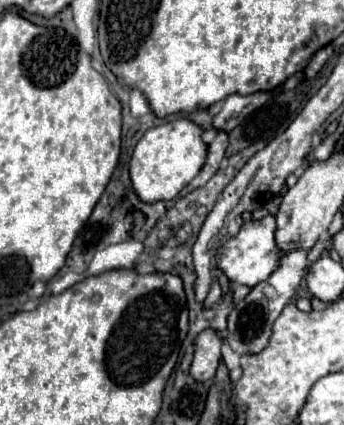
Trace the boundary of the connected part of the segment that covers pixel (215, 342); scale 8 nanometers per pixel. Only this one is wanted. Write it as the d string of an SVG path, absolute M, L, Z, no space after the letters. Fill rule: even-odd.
M208 328L196 338L196 352L194 362L190 366L190 374L200 382L208 382L216 376L220 360L222 360L222 338L214 328Z

